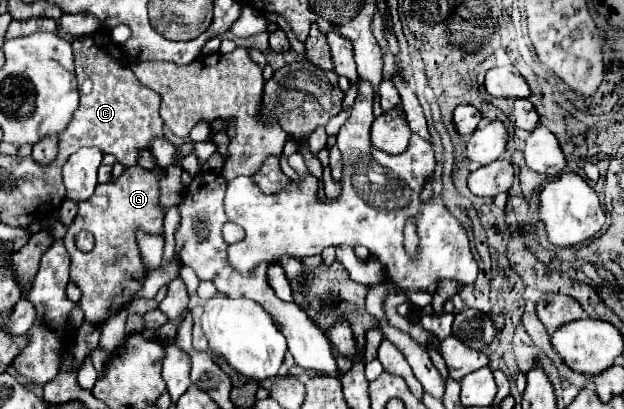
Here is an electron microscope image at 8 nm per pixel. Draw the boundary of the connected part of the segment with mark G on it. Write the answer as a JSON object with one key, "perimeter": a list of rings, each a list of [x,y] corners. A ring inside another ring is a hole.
{"perimeter":[[[126,167],[118,179],[104,185],[96,185],[90,199],[78,203],[78,215],[64,235],[64,247],[70,253],[70,281],[82,291],[76,303],[84,311],[84,321],[100,325],[112,315],[116,315],[128,301],[138,299],[148,267],[138,249],[138,231],[160,235],[164,231],[164,211],[160,207],[160,185],[152,171],[144,167]],[[80,231],[90,231],[94,235],[94,249],[82,253],[74,245],[74,237]]]}

